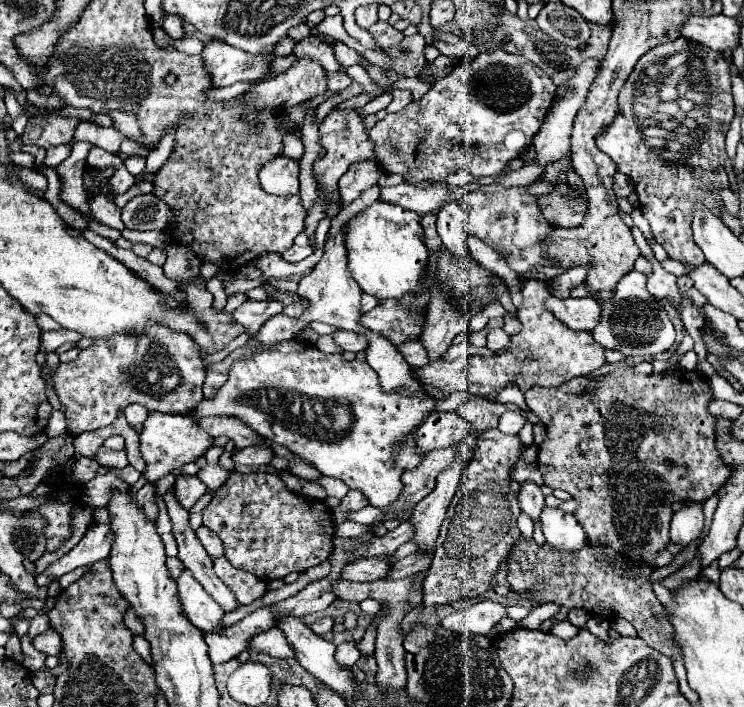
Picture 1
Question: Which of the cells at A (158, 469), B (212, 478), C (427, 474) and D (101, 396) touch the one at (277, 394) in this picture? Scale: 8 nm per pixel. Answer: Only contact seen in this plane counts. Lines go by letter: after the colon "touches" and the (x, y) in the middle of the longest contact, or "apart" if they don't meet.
A: touches (190, 417)
B: apart
C: touches (399, 494)
D: touches (195, 406)

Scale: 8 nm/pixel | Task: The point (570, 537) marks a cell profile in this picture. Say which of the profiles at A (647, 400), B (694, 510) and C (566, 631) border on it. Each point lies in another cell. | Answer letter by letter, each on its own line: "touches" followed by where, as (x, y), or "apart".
A: touches (581, 526)
B: apart
C: apart

